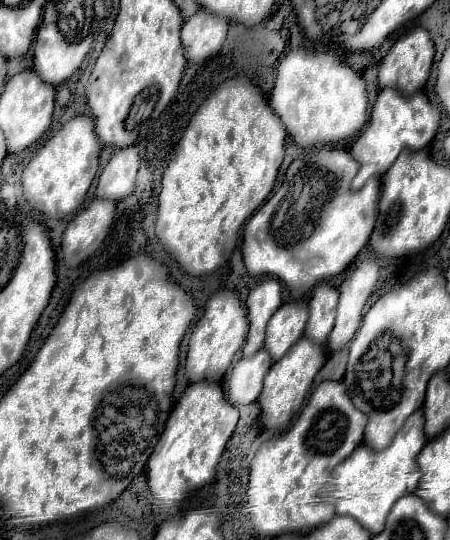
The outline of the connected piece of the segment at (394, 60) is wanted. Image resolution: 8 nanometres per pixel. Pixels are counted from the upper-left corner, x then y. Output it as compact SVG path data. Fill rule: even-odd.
M416 27L408 35L400 37L392 45L388 55L382 59L380 71L378 71L380 87L382 89L384 87L392 87L392 89L398 89L402 95L412 95L412 93L420 91L426 85L430 69L432 69L432 63L434 63L434 43L432 43L432 37L430 37L430 33L426 29Z

